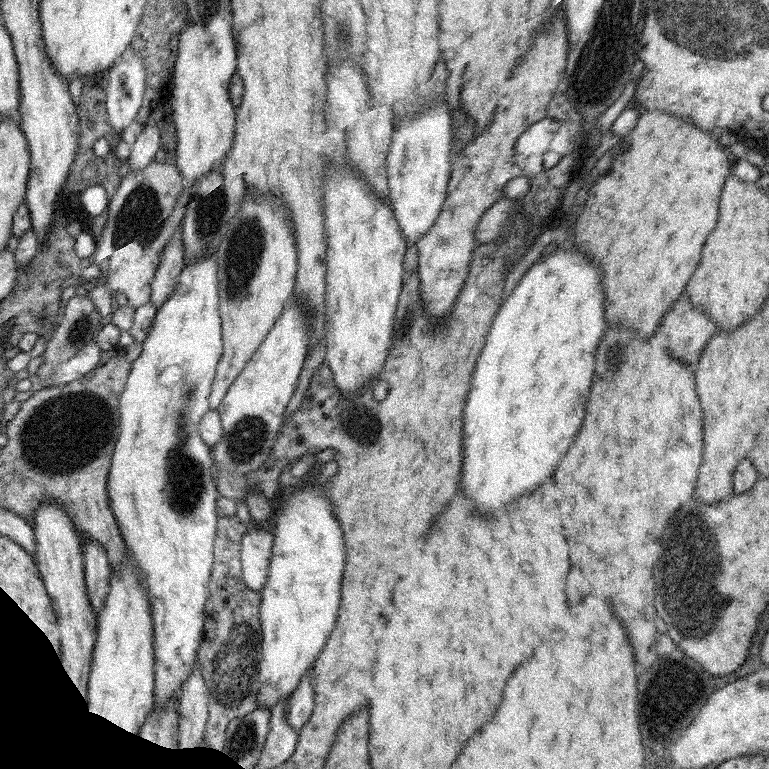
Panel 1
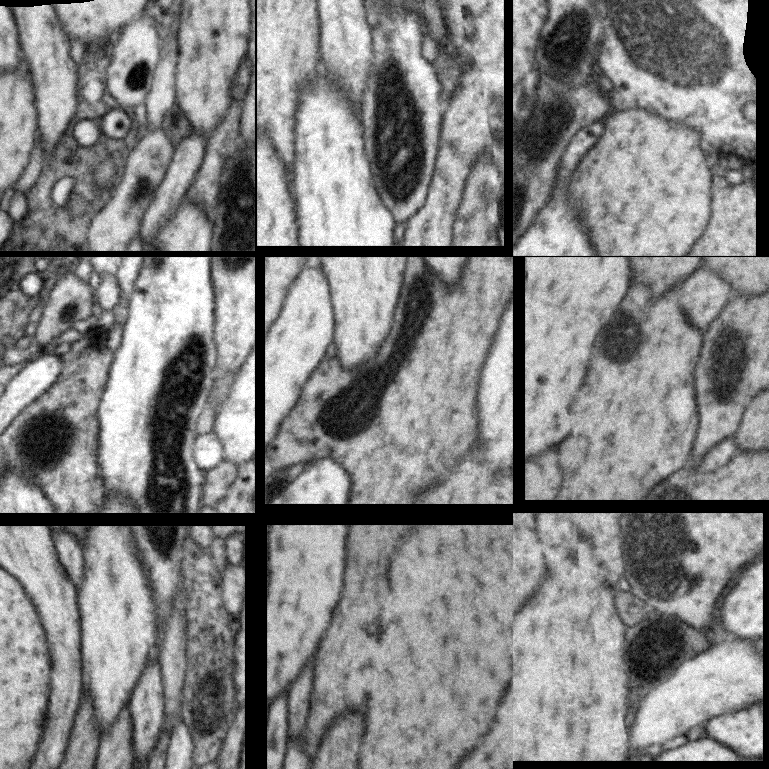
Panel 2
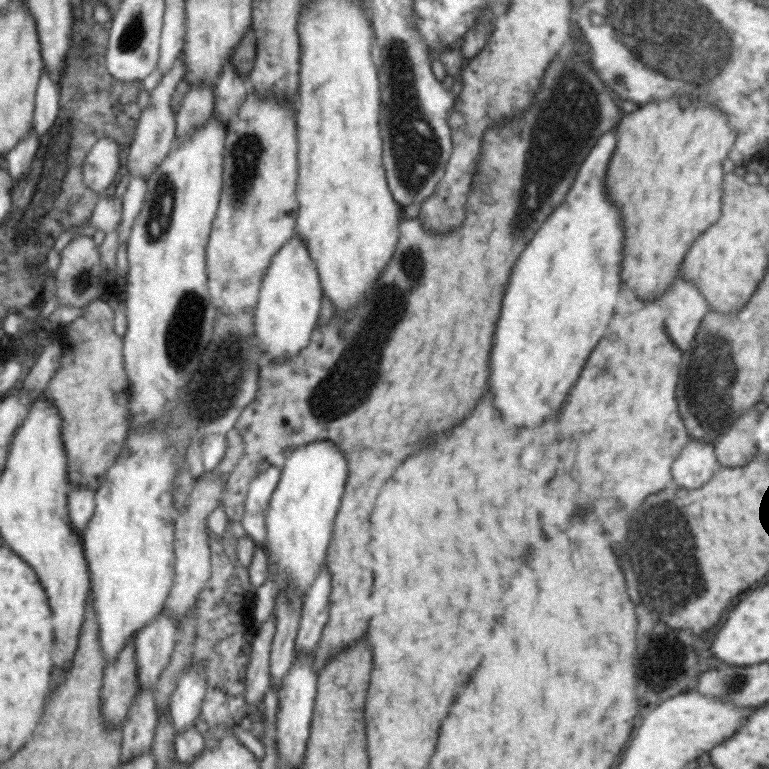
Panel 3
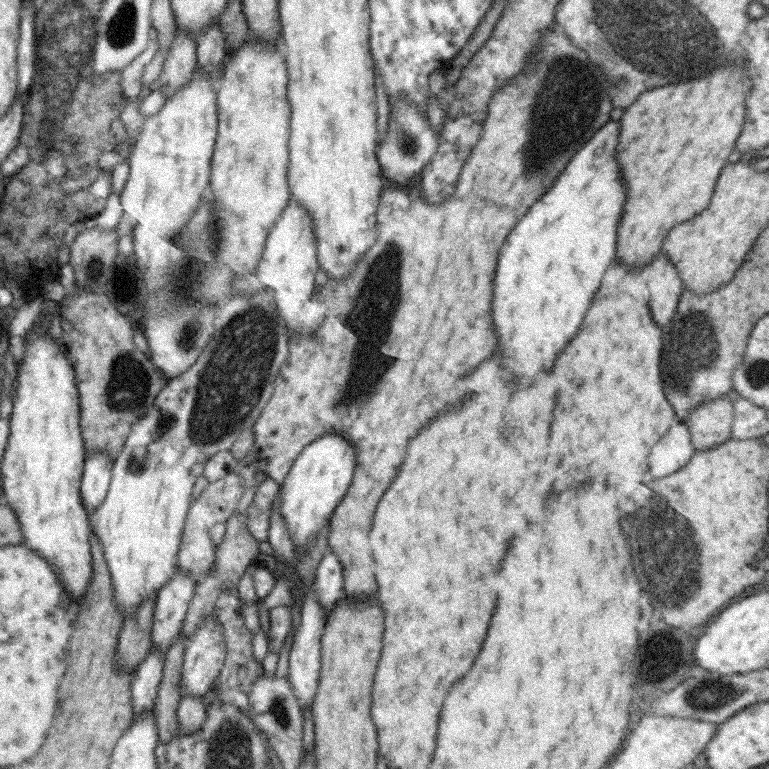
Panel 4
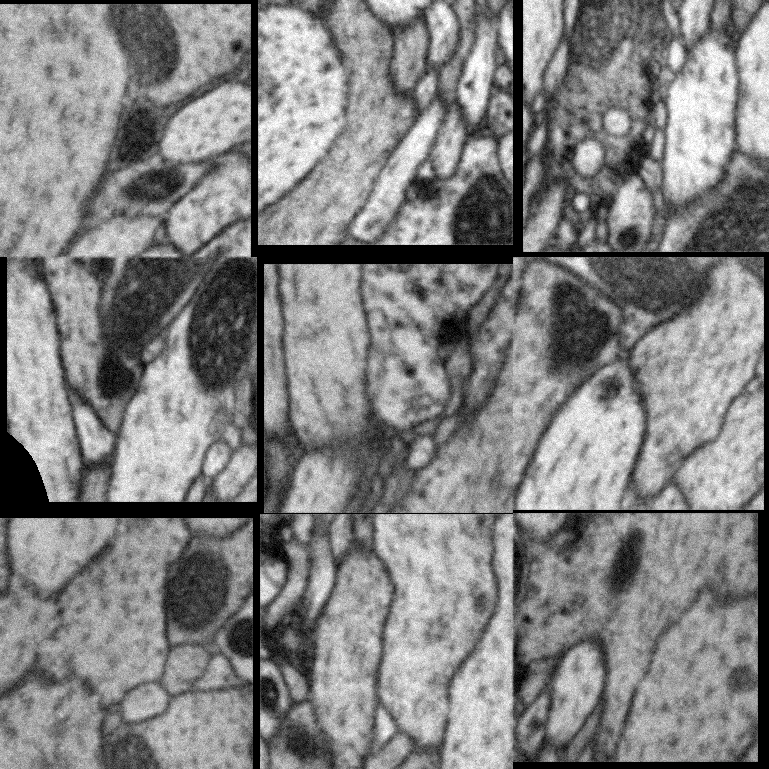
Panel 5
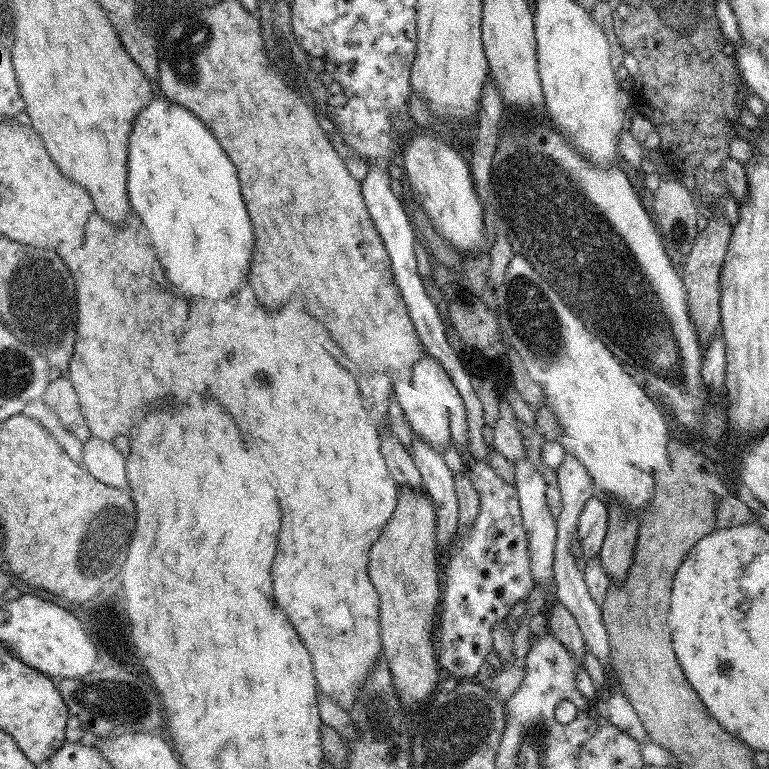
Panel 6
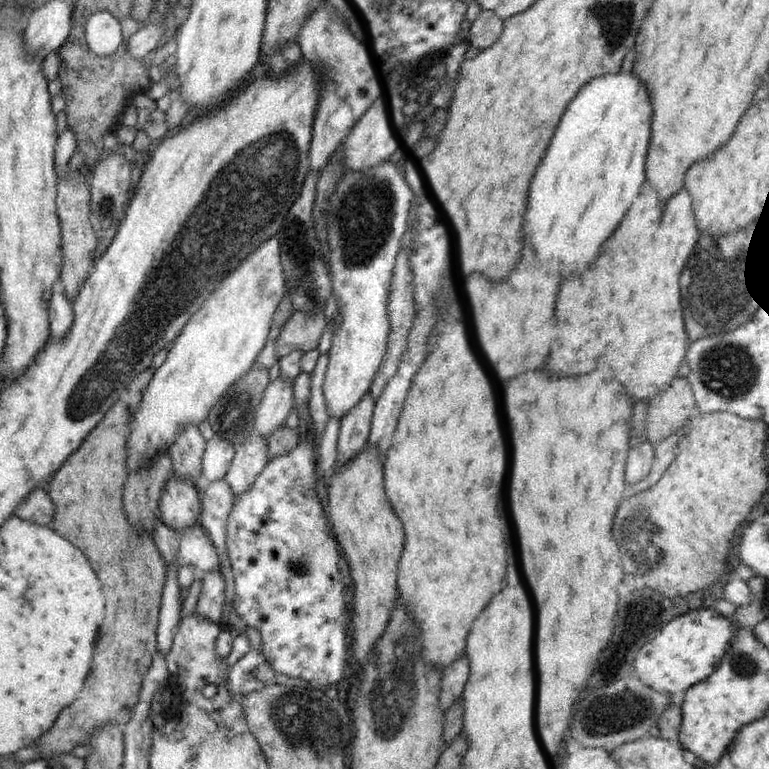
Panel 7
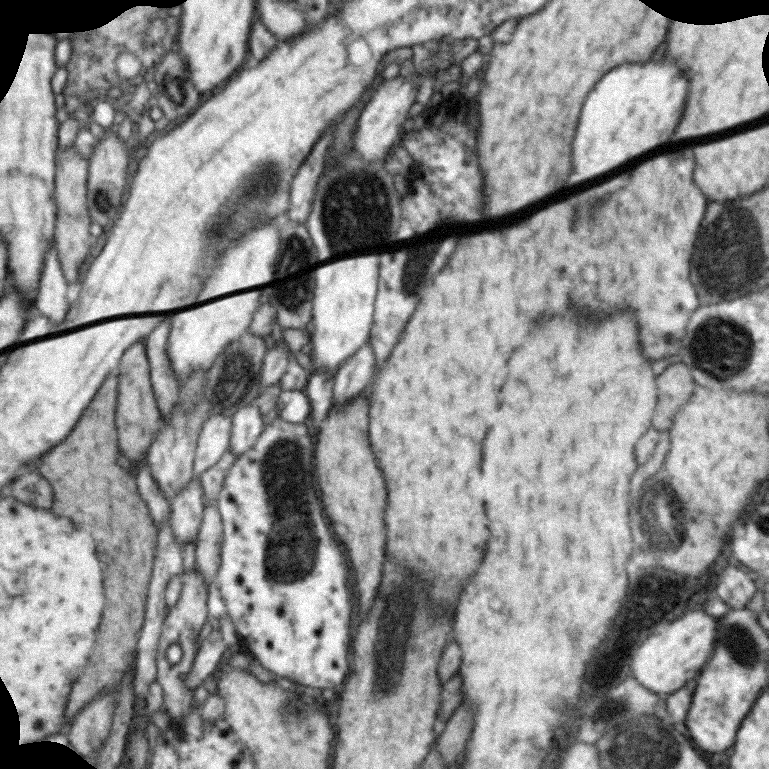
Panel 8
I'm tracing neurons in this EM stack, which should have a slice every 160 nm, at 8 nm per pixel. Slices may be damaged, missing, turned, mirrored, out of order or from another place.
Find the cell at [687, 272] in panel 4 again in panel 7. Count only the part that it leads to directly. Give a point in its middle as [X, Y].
[729, 191]

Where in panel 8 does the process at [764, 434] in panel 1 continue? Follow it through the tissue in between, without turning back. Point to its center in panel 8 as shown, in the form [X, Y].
[676, 385]

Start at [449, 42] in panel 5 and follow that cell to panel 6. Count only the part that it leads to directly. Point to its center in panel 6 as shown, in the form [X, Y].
[591, 525]

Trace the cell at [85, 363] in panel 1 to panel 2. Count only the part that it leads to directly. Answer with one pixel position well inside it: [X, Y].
[41, 373]

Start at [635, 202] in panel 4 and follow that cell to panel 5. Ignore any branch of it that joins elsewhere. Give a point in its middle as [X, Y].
[696, 367]

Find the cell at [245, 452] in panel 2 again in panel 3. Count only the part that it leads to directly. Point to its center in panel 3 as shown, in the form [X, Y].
[291, 297]

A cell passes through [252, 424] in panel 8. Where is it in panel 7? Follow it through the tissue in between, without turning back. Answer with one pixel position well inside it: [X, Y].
[250, 458]

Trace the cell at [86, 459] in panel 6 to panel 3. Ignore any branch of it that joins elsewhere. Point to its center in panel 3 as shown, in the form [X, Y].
[699, 462]

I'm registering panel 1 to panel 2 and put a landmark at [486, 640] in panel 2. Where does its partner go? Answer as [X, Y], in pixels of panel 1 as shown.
[490, 603]

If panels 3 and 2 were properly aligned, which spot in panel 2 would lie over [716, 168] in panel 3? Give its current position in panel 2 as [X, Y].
[703, 156]

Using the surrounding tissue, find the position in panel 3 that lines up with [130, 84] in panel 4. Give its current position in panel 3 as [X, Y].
[147, 79]

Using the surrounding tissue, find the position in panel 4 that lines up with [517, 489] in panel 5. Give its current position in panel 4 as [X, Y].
[509, 226]

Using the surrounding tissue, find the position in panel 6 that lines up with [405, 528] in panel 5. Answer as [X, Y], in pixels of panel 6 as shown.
[361, 514]

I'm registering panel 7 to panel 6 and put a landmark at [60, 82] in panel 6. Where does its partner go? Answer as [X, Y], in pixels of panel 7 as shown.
[713, 79]

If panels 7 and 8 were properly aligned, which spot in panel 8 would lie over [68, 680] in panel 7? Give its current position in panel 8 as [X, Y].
[60, 677]

